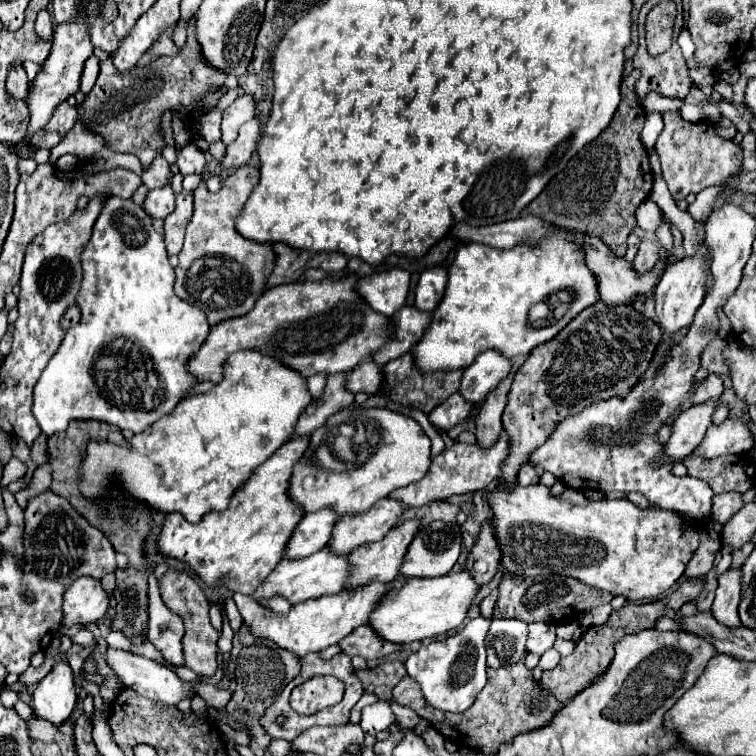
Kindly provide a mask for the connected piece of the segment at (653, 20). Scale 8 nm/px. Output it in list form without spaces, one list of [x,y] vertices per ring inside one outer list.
[[[666,2],[660,8],[654,8],[648,16],[646,26],[646,42],[648,52],[652,56],[658,56],[666,52],[674,42],[674,20],[676,20],[676,4]]]

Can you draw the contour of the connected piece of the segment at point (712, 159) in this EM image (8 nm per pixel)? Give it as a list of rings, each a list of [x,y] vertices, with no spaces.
[[[662,112],[664,130],[658,136],[658,156],[662,162],[664,180],[668,184],[674,200],[686,198],[690,192],[698,194],[704,188],[722,184],[730,172],[738,172],[742,166],[742,146],[734,140],[726,140],[716,134],[716,124],[712,122],[688,122],[676,112]]]

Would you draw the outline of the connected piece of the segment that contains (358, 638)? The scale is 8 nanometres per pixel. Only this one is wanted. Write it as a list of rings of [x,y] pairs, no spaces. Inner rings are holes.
[[[362,626],[356,628],[350,636],[346,636],[344,640],[338,642],[342,652],[346,652],[348,656],[362,656],[366,660],[374,660],[374,658],[384,658],[392,652],[400,652],[402,646],[400,644],[392,644],[384,638],[380,638],[374,628],[370,626]]]

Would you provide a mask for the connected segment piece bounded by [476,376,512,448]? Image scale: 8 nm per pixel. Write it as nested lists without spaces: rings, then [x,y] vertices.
[[[512,376],[502,380],[502,384],[490,392],[490,396],[482,402],[482,408],[476,416],[476,438],[482,448],[490,448],[494,440],[498,440],[498,434],[502,430],[502,412],[506,408],[508,392],[510,392]]]

